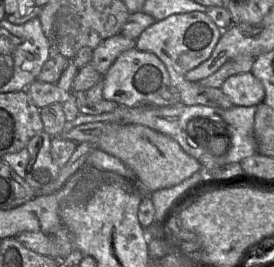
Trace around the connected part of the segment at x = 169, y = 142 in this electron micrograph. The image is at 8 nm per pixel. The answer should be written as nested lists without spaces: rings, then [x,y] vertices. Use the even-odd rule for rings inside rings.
[[[92,122],[52,138],[63,138],[75,143],[89,142],[115,156],[135,173],[140,183],[150,192],[176,186],[201,170],[200,163],[188,155],[177,141],[143,125]]]

